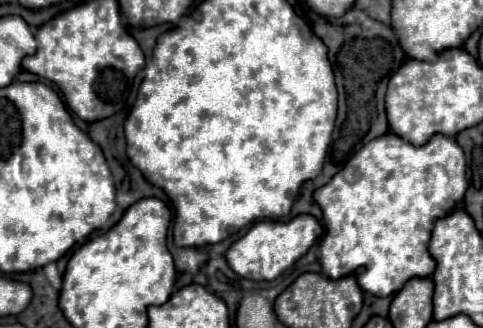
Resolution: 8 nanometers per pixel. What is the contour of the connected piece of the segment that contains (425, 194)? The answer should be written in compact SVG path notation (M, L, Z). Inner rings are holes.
M383 134L365 144L331 178L329 184L315 192L315 202L323 210L323 222L327 228L321 240L321 266L327 278L355 276L359 286L373 296L397 294L411 278L429 278L435 272L435 260L431 258L427 244L433 224L457 210L467 190L465 178L465 154L455 138L435 134L427 144L413 146L397 134Z

